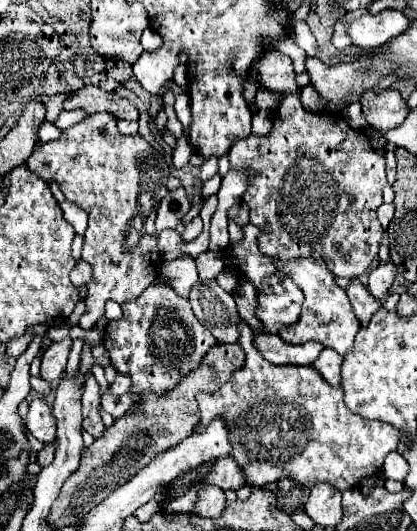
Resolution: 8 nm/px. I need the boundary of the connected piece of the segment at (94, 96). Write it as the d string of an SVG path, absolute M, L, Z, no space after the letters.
M83 86L81 90L69 94L69 98L63 104L63 110L75 110L75 108L85 110L87 114L109 112L115 118L139 120L139 112L129 100L119 98L117 94L105 92L103 88L97 88L97 86Z

